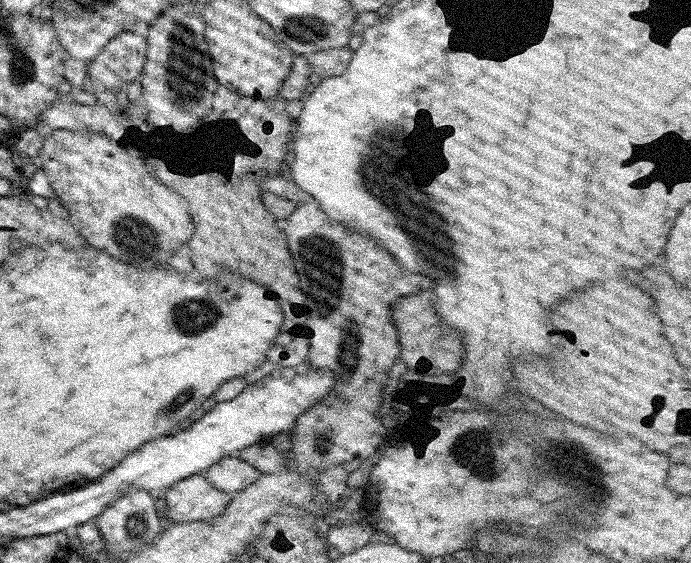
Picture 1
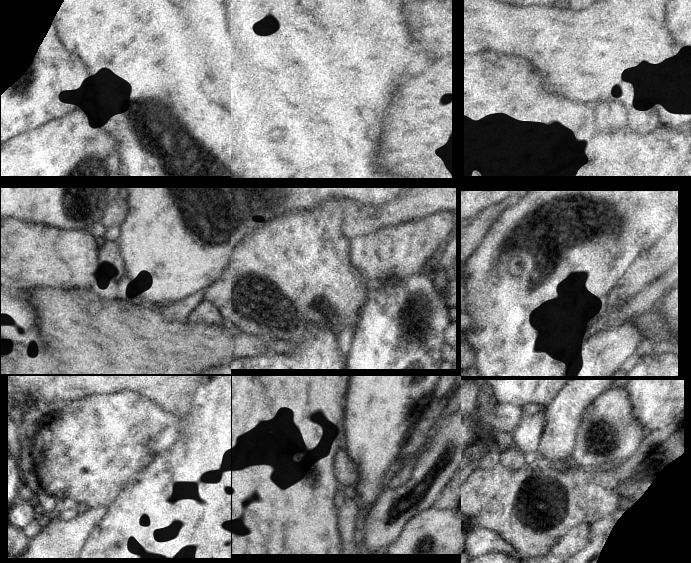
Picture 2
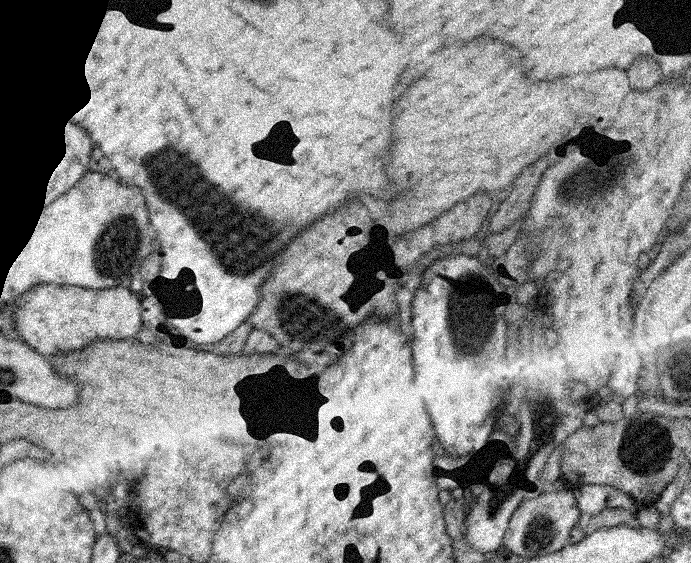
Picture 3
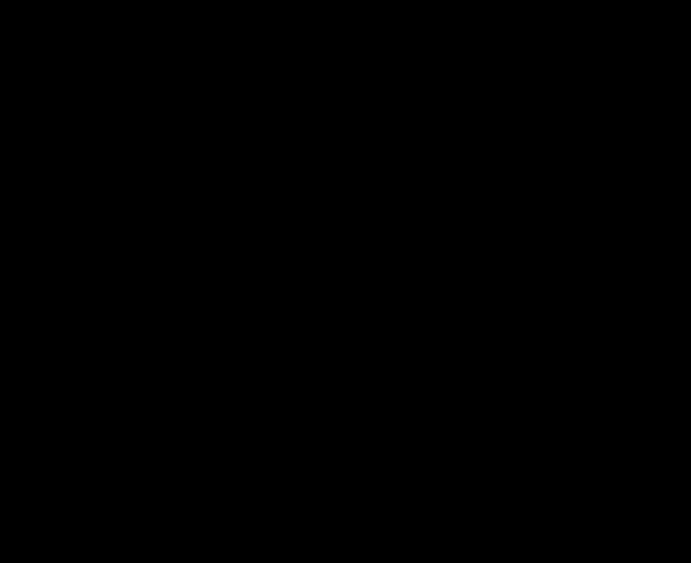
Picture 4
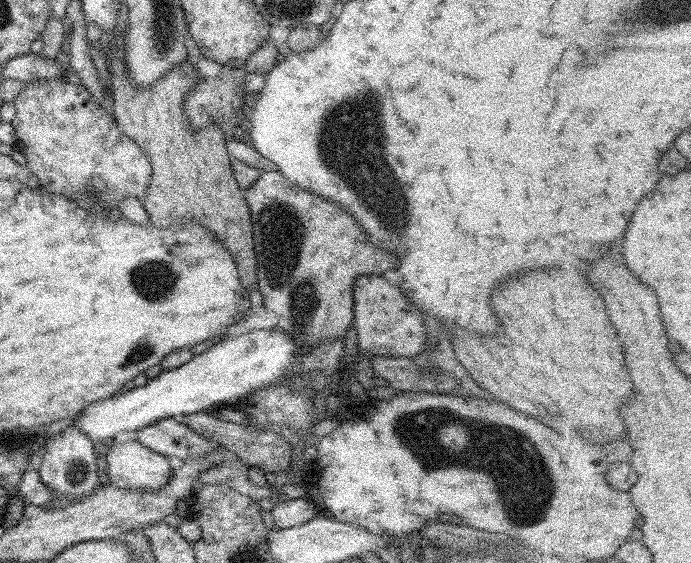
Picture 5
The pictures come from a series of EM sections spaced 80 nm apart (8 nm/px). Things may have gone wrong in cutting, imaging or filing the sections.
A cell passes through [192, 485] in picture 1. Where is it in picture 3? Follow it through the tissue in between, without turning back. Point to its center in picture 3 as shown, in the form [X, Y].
[541, 526]

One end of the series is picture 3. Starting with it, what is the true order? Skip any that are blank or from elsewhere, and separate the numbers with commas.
3, 2, 5, 1

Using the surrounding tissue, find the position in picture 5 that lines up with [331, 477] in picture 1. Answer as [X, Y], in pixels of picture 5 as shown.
[272, 449]

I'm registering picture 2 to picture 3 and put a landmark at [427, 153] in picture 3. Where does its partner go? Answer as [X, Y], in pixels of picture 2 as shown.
[400, 153]

